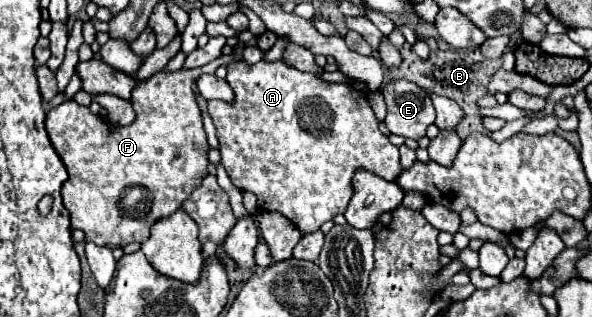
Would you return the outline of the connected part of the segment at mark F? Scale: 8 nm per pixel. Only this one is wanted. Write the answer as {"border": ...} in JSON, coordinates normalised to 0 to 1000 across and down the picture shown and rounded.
{"border":[[[405,132],[395,151],[394,170],[375,174],[343,211],[301,224],[275,218],[265,224],[258,243],[245,249],[242,262],[235,262],[225,287],[221,325],[231,356],[231,375],[215,401],[174,388],[174,375],[155,356],[150,338],[130,331],[127,319],[103,325],[79,356],[76,401],[83,438],[117,546],[117,565],[103,590],[106,640],[120,672],[120,716],[137,722],[144,735],[144,760],[177,773],[184,785],[211,779],[225,760],[242,767],[252,748],[255,710],[296,672],[306,653],[306,640],[326,609],[326,596],[343,571],[353,521],[350,502],[353,457],[343,413],[340,350],[329,319],[326,256],[341,233],[361,233],[373,205],[407,189],[412,151],[412,139]]]}

